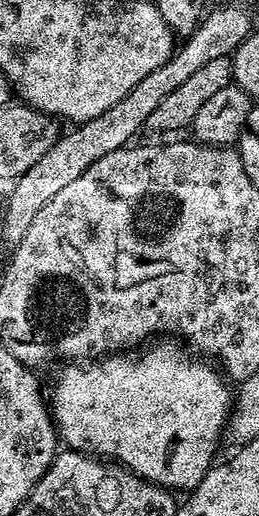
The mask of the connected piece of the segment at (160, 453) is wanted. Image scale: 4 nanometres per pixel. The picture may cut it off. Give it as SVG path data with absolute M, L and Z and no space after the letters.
M157 344L141 357L133 355L137 354L109 354L100 362L69 362L62 367L65 369L53 384L53 396L51 392L53 423L60 439L66 440L72 451L108 458L162 488L195 489L209 473L217 443L223 440L231 411L230 385L212 363L188 356L175 344Z

